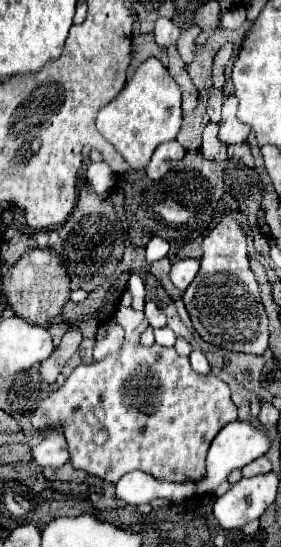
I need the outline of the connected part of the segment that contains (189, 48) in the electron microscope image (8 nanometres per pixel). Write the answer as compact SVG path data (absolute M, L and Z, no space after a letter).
M191 25L189 29L185 29L177 41L177 49L179 55L185 63L191 63L195 57L195 37L201 33L201 29L197 25Z

